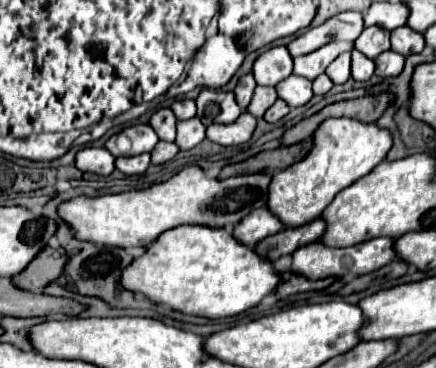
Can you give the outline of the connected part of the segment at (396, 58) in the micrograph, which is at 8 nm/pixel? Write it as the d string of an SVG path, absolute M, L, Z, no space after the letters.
M390 49L390 51L382 53L382 55L378 55L374 59L374 63L376 63L376 75L380 75L380 77L396 77L404 67L404 57Z

